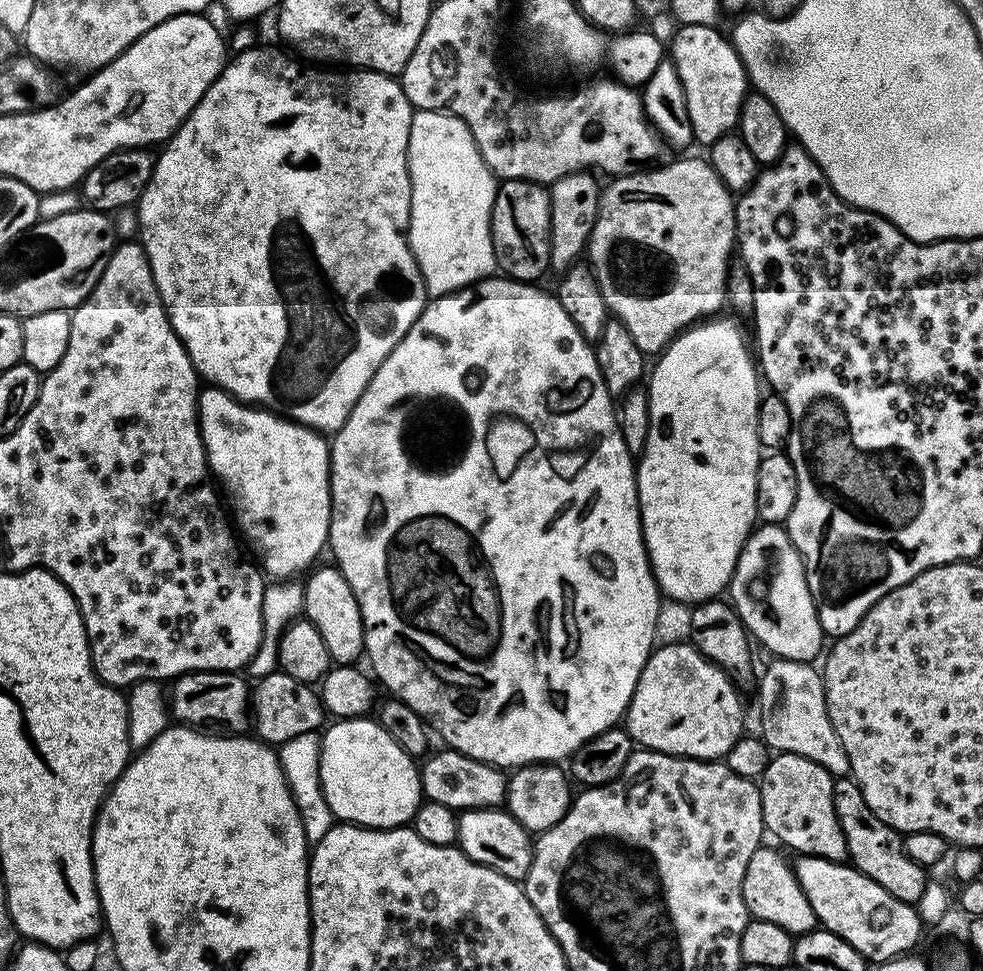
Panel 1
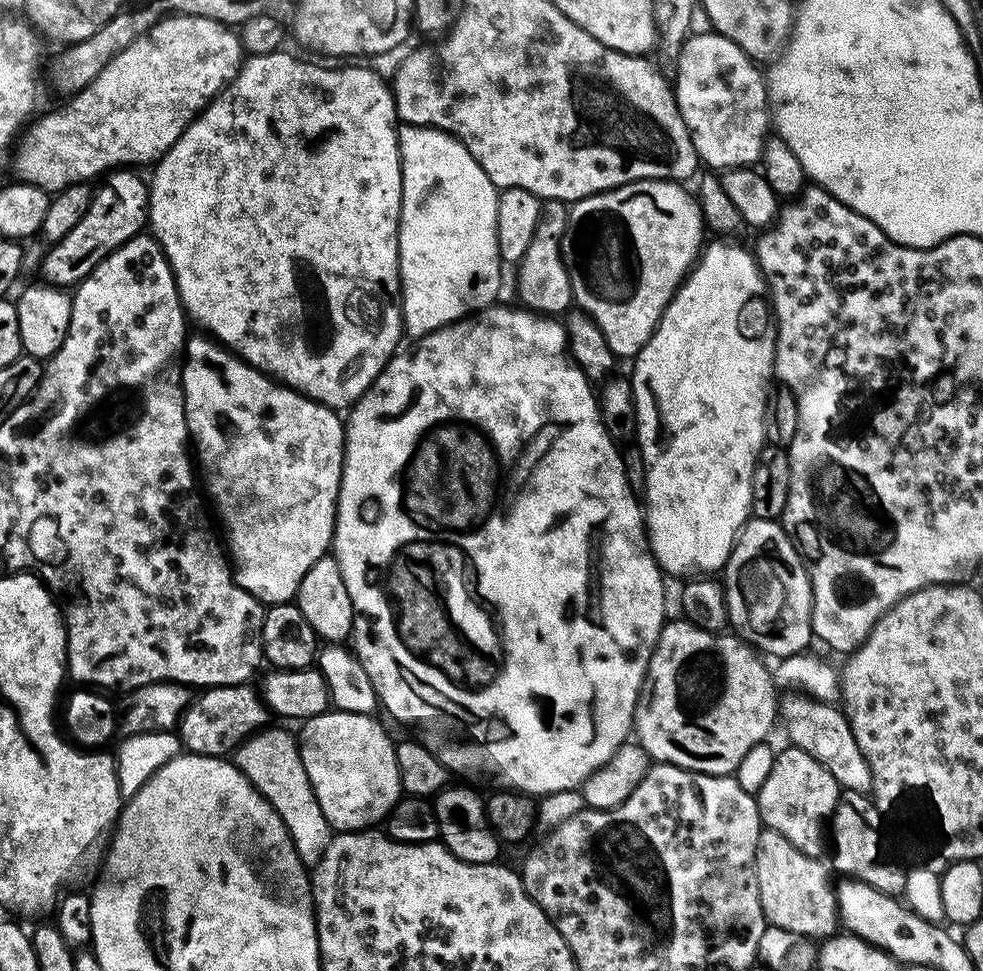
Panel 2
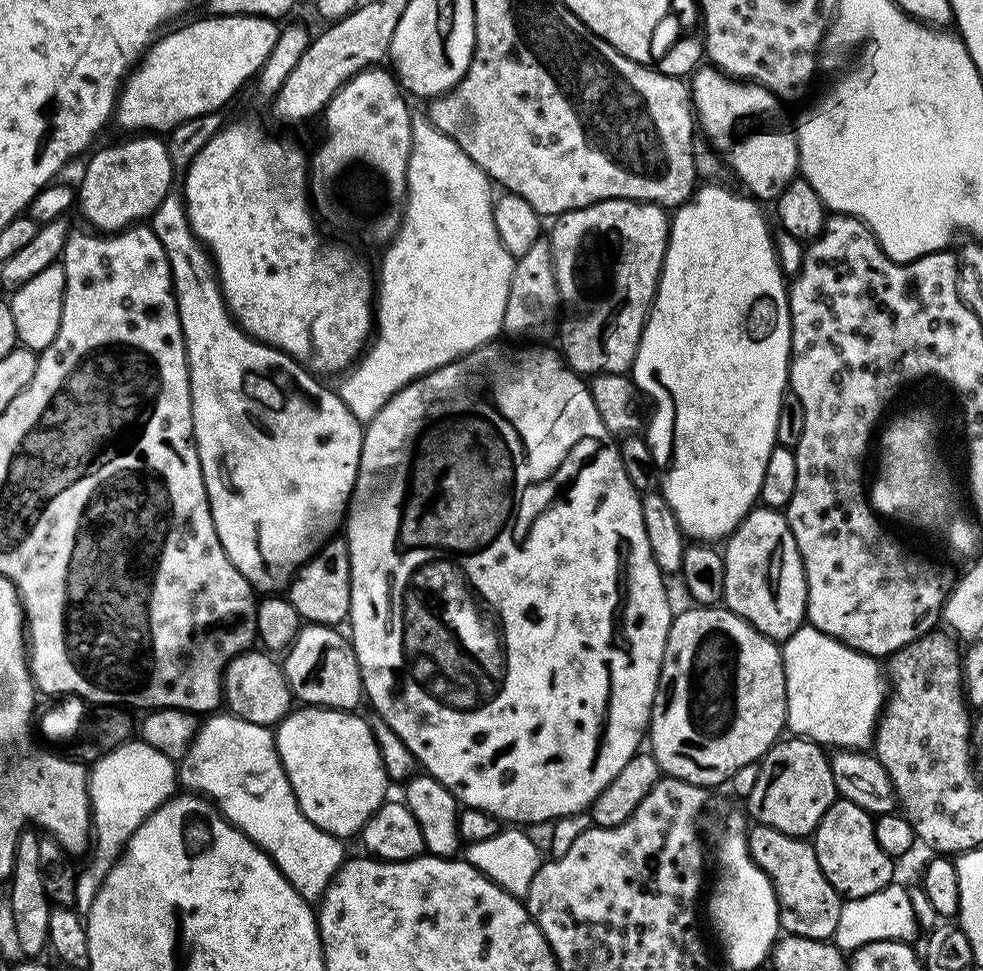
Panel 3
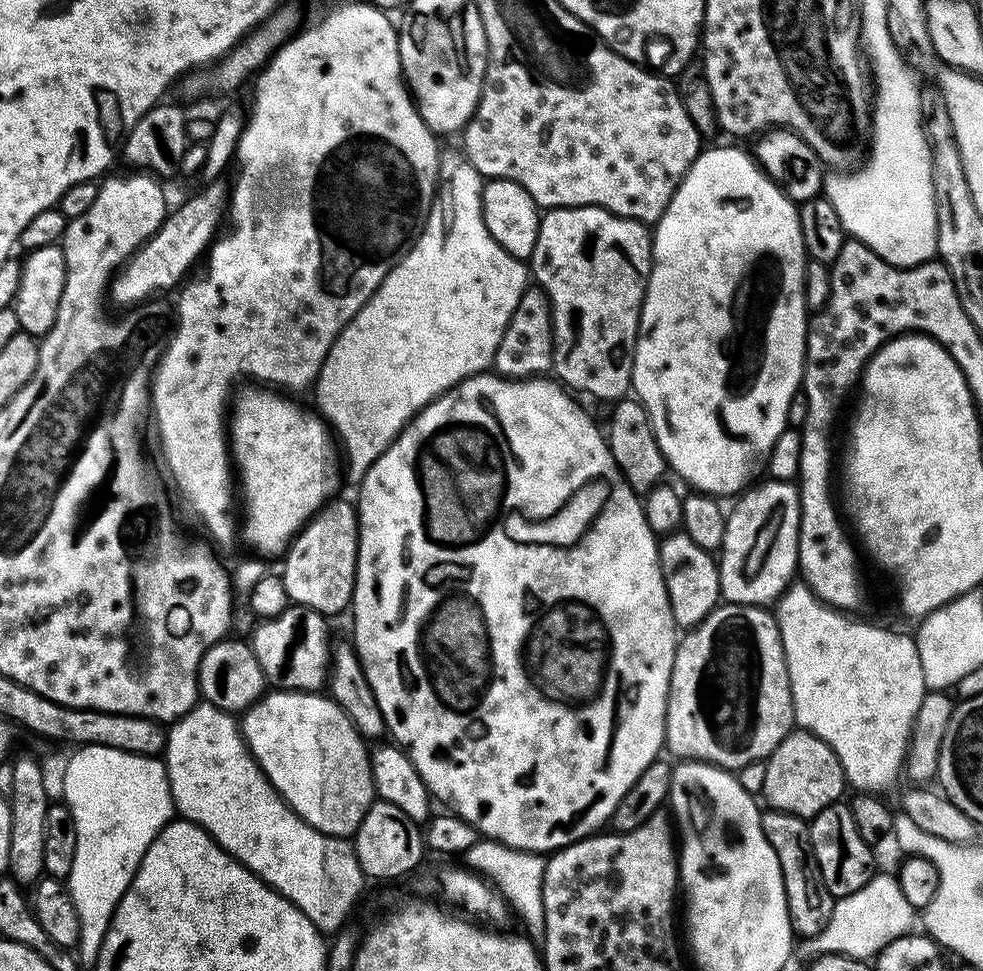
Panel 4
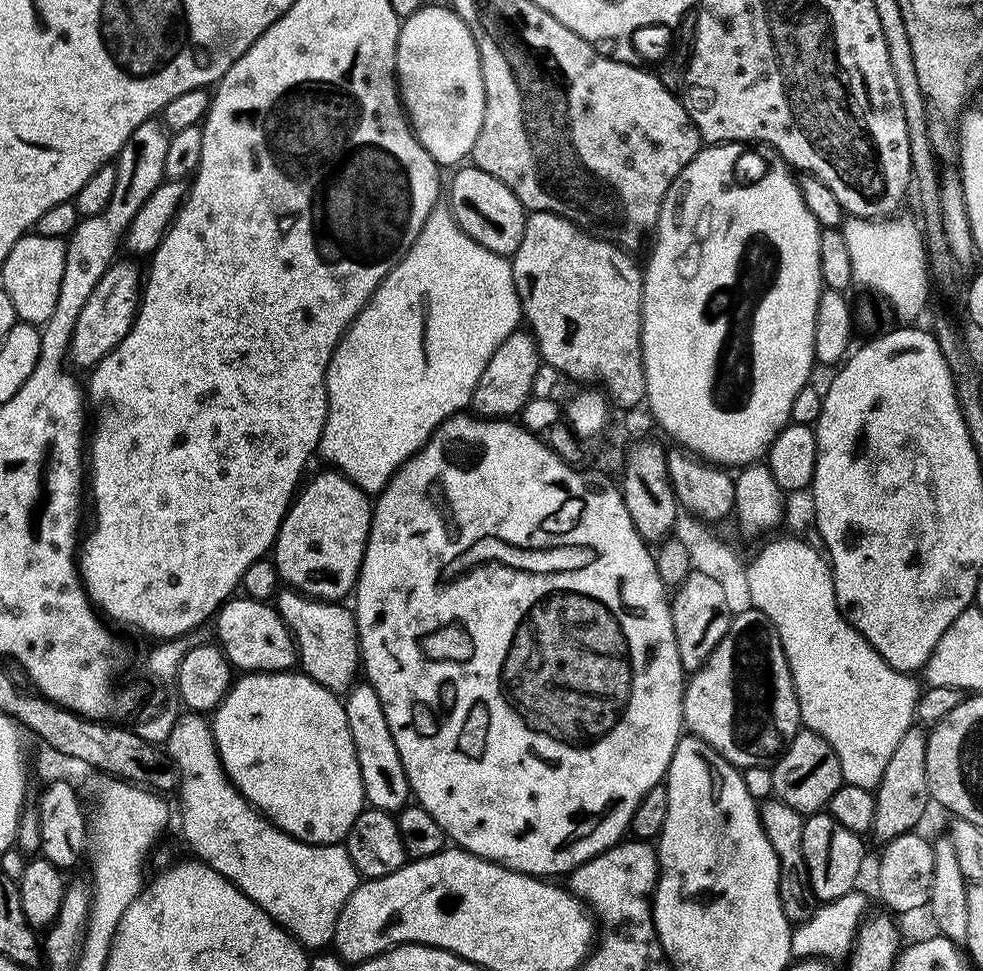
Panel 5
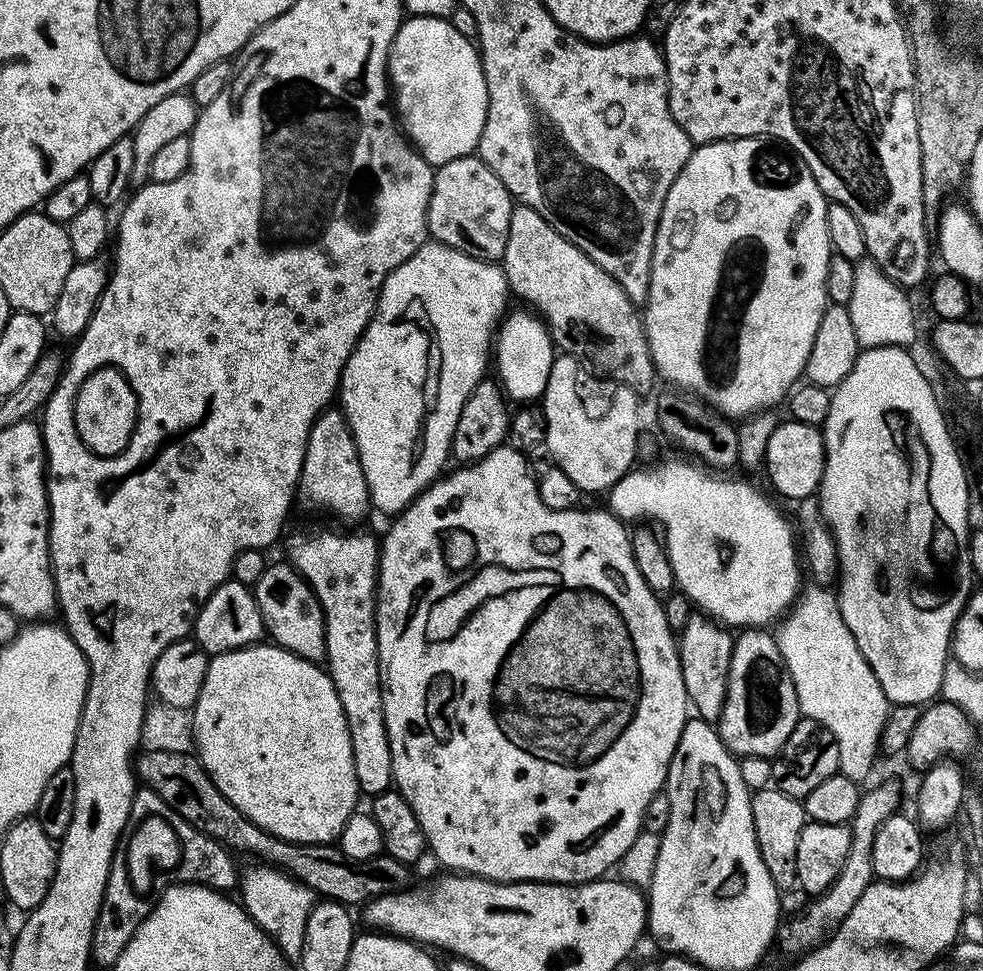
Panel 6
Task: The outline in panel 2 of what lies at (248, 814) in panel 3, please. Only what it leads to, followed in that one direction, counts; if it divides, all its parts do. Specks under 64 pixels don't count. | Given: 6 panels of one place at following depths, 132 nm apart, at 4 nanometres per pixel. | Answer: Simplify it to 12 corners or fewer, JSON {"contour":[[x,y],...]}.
{"contour":[[265,727],[234,763],[282,818],[305,866],[334,829],[297,733]]}

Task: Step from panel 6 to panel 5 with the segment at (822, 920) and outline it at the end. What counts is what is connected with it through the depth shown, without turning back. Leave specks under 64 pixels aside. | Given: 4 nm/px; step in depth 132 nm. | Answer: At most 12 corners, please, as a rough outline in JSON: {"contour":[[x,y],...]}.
{"contour":[[913,726],[874,790],[871,835],[911,832],[930,805],[925,733]]}

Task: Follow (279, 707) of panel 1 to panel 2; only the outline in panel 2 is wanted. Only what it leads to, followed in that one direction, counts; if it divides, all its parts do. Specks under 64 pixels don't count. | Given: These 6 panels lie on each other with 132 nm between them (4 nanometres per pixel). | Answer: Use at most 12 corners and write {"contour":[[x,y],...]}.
{"contour":[[249,683],[205,689],[178,723],[185,751],[225,757],[268,723]]}

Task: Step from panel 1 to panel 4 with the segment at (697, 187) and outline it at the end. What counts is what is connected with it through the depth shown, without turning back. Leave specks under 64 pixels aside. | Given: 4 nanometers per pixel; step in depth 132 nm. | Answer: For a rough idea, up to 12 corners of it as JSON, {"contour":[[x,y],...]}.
{"contour":[[547,209],[530,272],[555,379],[607,402],[632,386],[649,229]]}

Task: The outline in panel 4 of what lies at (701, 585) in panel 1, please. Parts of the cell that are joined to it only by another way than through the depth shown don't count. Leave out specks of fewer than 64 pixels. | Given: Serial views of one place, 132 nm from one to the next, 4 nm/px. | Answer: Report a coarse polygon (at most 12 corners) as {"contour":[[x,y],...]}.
{"contour":[[705,147],[651,233],[631,391],[697,493],[802,388],[797,205]]}

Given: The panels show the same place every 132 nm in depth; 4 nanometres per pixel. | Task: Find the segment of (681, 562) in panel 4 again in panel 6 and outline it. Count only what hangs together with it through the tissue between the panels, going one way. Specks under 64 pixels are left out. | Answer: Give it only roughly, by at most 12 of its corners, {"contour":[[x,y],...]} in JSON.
{"contour":[[703,614],[679,633],[688,703],[720,719],[733,633]]}

